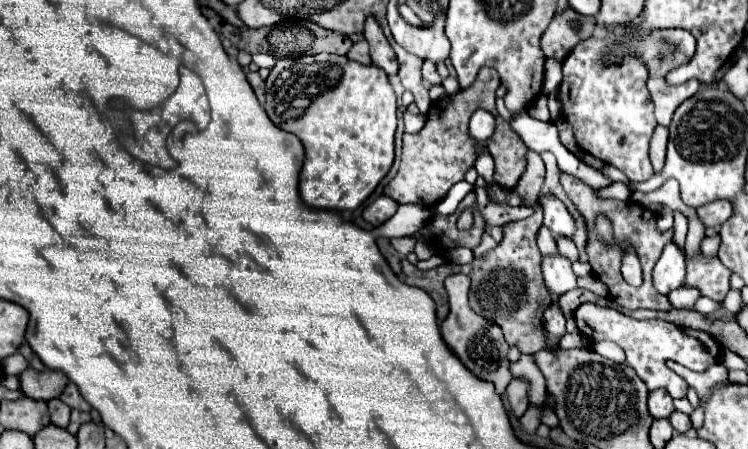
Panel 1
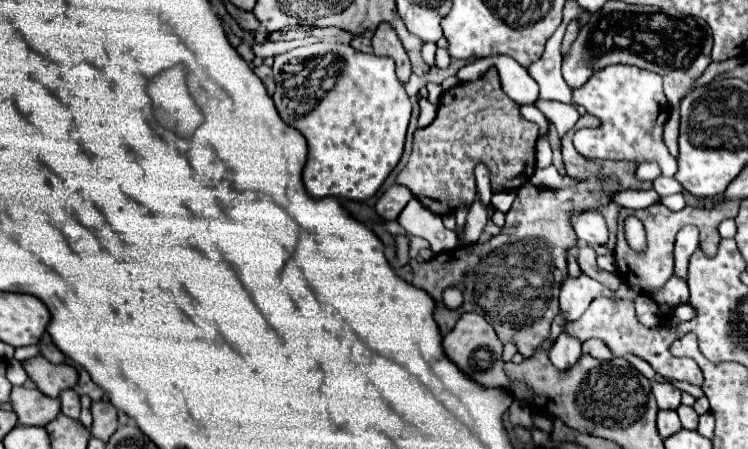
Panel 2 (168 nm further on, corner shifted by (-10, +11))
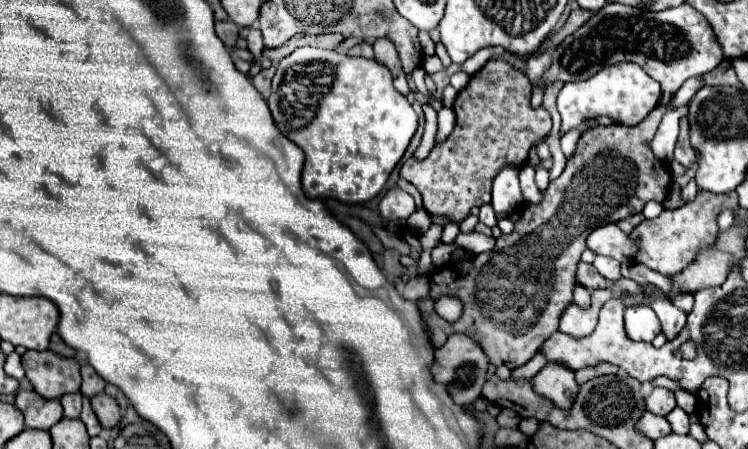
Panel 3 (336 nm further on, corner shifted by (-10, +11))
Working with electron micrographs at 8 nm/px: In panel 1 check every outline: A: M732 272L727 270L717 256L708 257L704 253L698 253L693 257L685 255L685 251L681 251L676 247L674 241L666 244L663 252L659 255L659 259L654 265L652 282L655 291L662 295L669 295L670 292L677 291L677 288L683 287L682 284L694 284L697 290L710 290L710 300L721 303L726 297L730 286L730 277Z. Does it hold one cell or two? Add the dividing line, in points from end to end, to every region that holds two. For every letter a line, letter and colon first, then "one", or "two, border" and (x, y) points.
A: two, border (685, 255), (684, 263), (686, 266), (683, 283)

